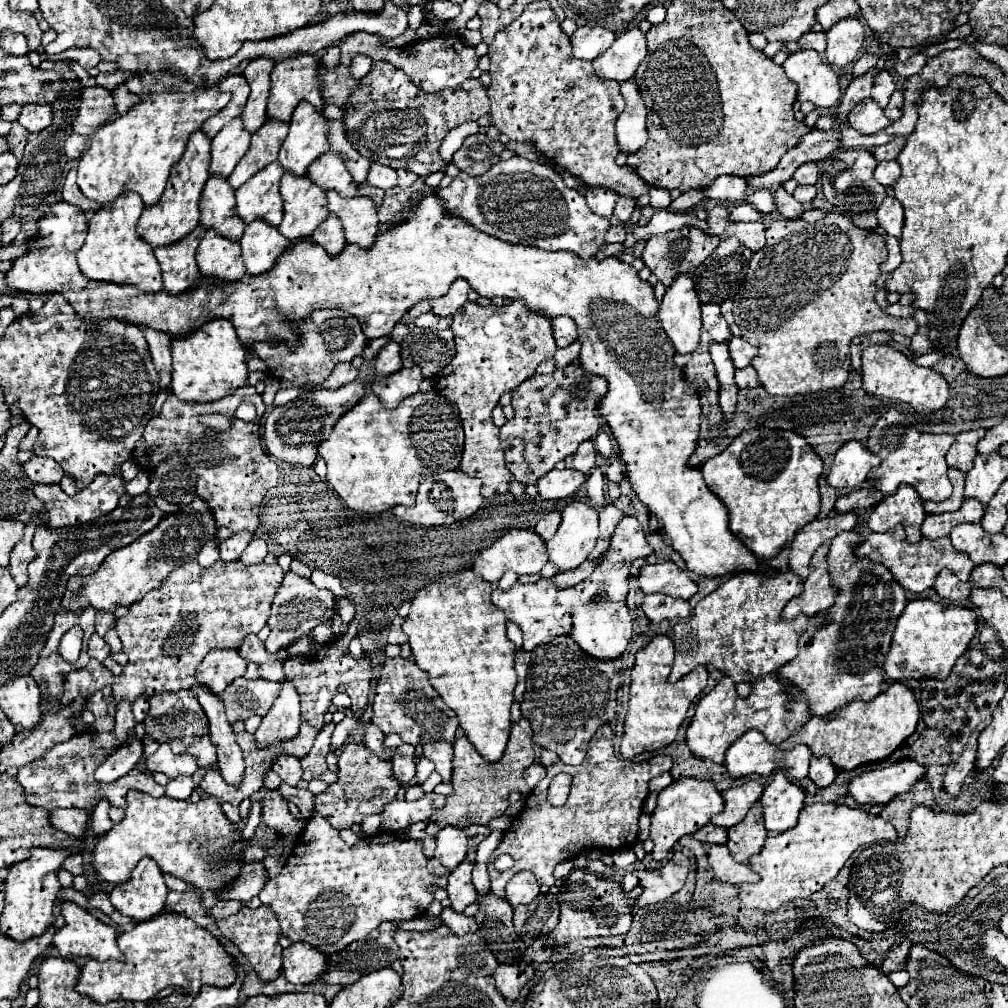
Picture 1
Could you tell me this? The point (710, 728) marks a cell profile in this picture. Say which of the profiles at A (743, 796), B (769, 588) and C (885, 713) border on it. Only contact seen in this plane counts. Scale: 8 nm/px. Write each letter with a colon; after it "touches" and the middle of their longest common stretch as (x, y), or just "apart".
A: apart
B: touches (751, 684)
C: touches (795, 732)

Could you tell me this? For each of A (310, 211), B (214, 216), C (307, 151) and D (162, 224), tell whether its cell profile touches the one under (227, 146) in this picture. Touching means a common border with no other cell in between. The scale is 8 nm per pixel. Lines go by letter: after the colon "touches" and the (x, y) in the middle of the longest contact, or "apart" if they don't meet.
A: apart
B: touches (218, 176)
C: apart
D: touches (210, 158)

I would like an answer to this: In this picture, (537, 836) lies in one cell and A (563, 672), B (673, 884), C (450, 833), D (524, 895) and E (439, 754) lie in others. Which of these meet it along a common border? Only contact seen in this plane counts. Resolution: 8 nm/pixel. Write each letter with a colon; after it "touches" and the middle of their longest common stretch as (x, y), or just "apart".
A: touches (586, 749)
B: apart
C: apart
D: touches (519, 872)
E: apart

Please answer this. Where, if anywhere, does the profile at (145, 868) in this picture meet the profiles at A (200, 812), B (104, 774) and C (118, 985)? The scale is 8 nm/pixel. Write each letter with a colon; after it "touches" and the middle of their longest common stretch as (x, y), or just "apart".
A: touches (136, 867)
B: apart
C: touches (149, 918)

